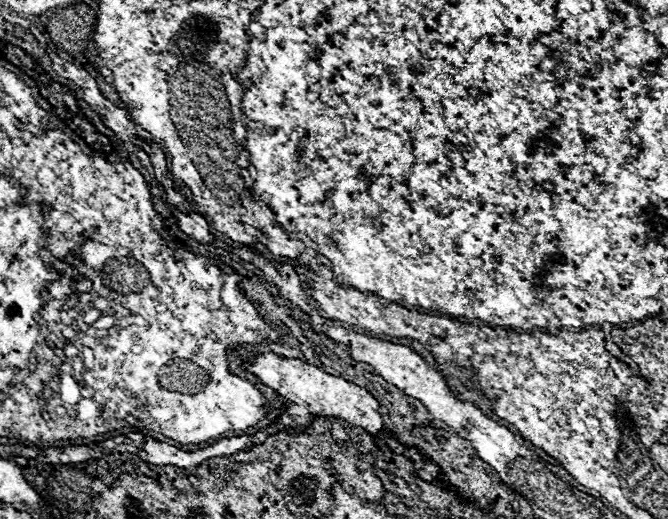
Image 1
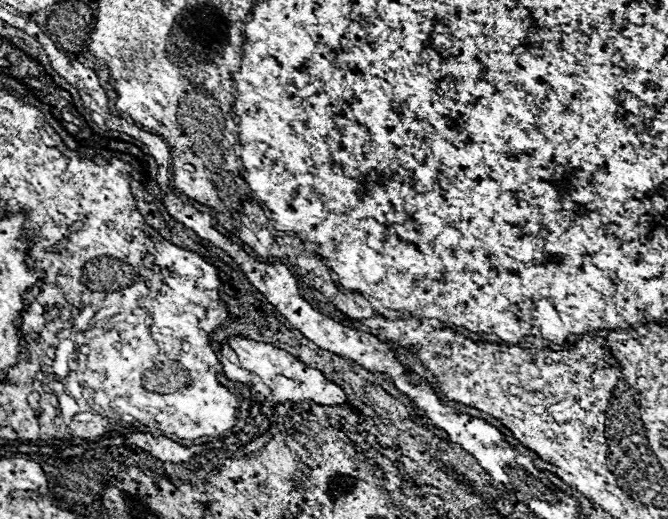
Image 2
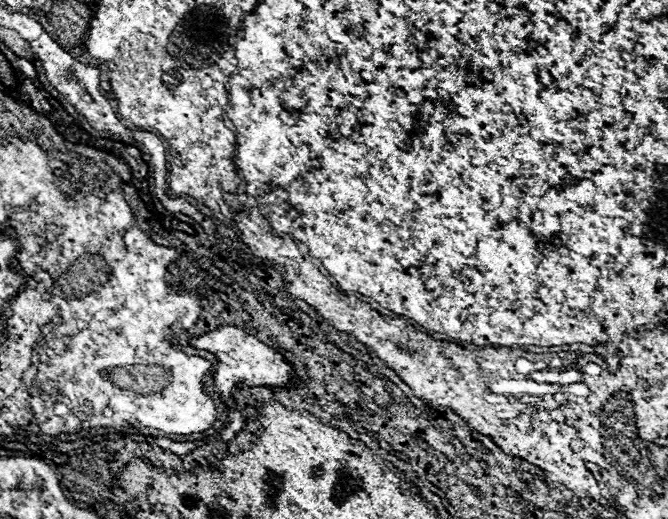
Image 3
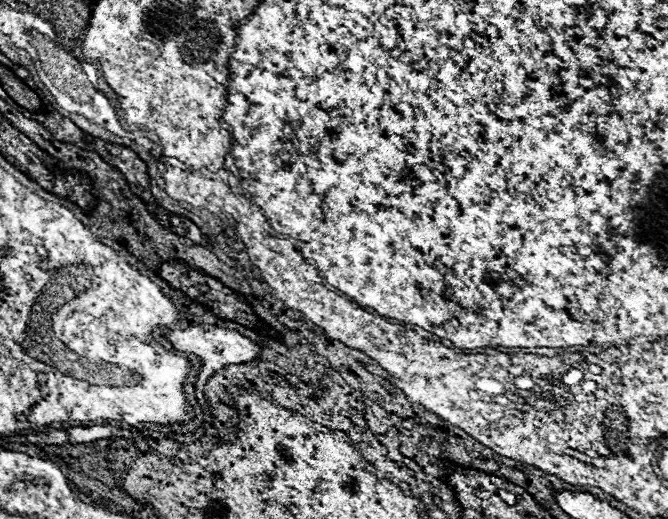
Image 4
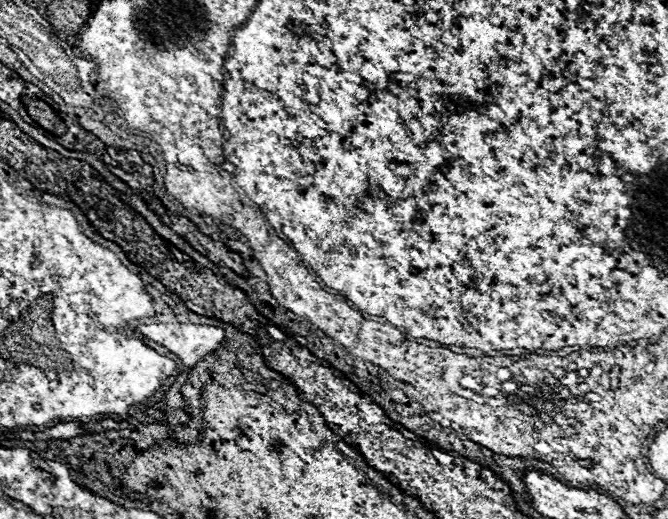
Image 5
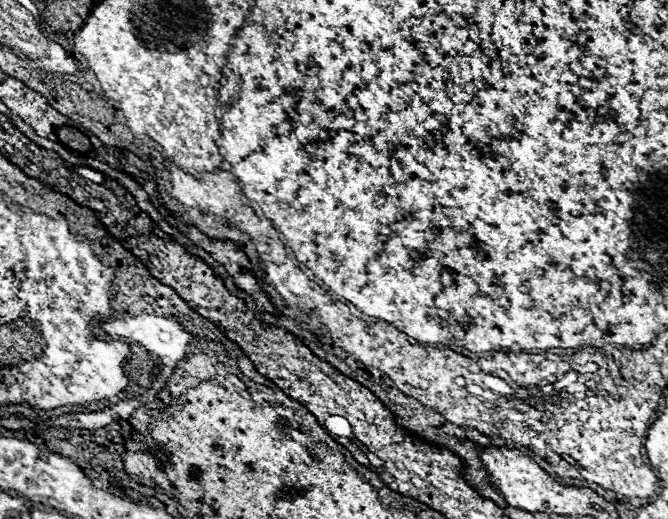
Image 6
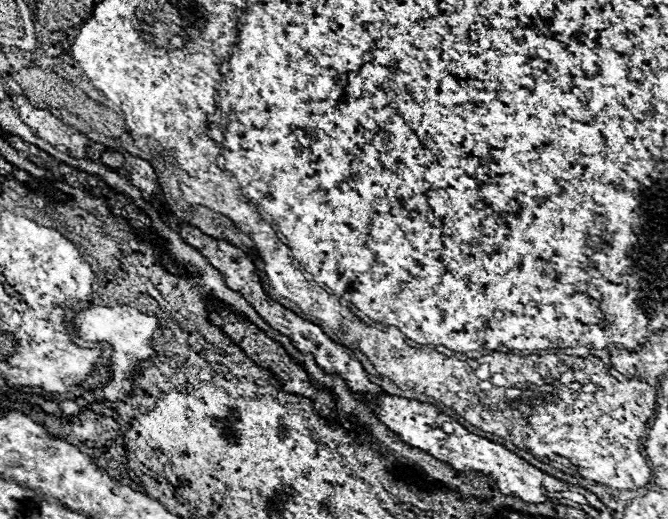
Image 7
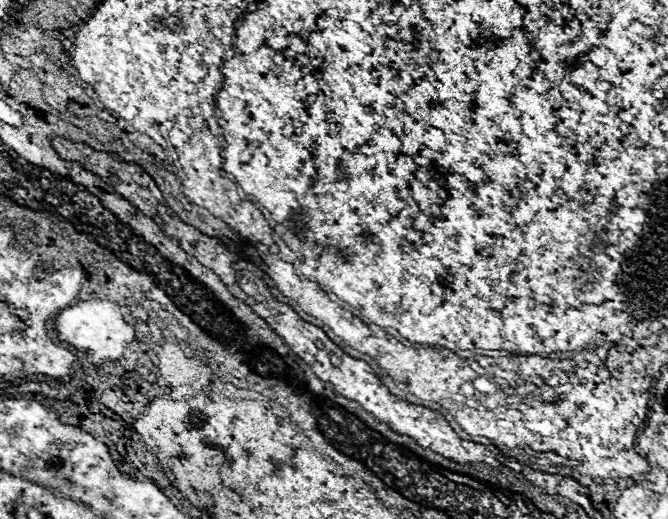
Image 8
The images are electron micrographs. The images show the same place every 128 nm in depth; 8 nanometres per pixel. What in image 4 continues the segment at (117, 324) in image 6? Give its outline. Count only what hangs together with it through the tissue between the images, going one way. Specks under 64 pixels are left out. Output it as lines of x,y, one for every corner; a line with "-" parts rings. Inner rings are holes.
202,324
202,326
190,326
188,330
170,330
166,334
166,338
172,342
172,346
176,350
192,352
198,358
202,358
202,370
200,370
200,380
202,380
200,386
202,388
204,388
204,380
208,382
208,378
214,372
220,372
222,368
232,366
232,364
246,364
246,362
258,358
258,354
260,354
260,346
256,342
252,342
250,338
242,336
236,330
228,330
228,328
220,328
220,326

